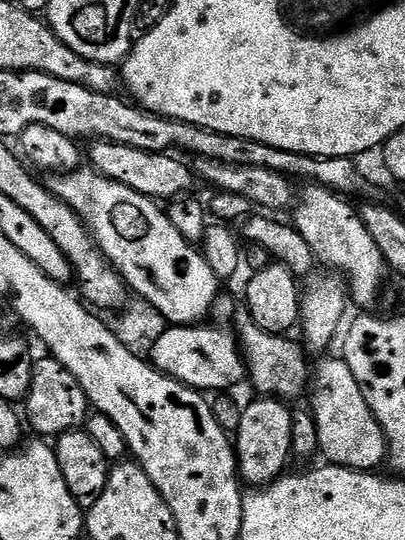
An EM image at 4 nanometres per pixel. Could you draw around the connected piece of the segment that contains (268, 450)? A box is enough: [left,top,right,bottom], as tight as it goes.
[232,395,292,487]

